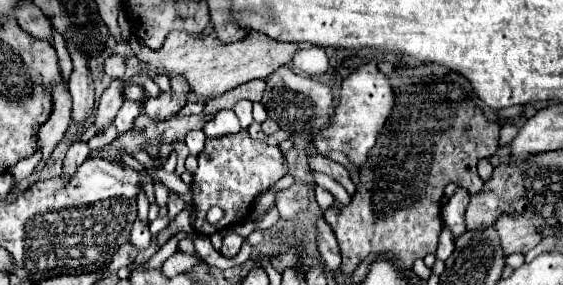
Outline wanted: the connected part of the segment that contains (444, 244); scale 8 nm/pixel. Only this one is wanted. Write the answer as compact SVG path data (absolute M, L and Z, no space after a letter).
M443 225L443 231L441 231L441 235L439 235L439 249L437 249L437 257L439 259L447 259L447 255L451 255L453 253L453 247L455 247L455 243L453 243L453 233L451 233L451 229L447 227L447 225Z

